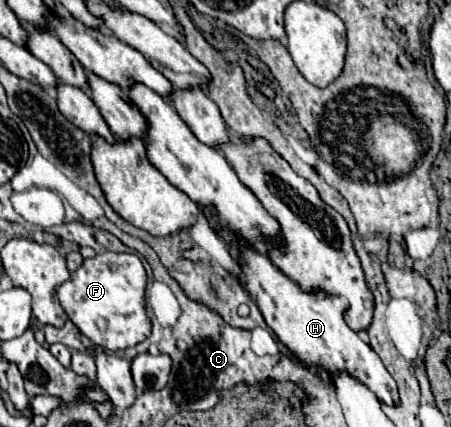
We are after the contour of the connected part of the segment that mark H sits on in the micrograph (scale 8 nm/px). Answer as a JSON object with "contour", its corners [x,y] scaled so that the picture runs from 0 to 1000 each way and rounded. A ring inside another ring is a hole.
{"contour":[[[539,560],[517,564],[512,593],[521,616],[530,616],[530,630],[539,635],[525,658],[574,719],[588,756],[641,822],[650,822],[676,855],[703,855],[721,874],[765,869],[792,883],[836,925],[840,939],[858,948],[876,948],[885,939],[880,902],[858,874],[840,831],[761,752],[769,700],[761,700],[756,691],[734,691],[716,677],[672,681],[663,663],[627,644],[627,635],[619,635],[619,625],[610,625],[592,597],[583,597]]]}

